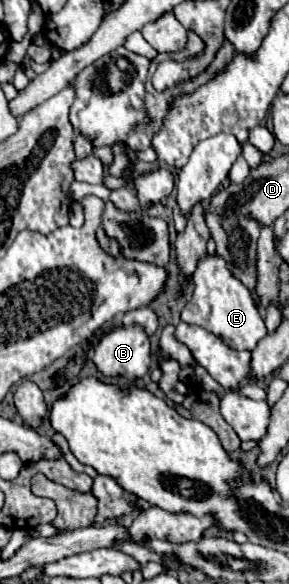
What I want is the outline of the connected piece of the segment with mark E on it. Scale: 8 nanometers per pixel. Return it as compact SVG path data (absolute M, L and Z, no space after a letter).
M206 256L200 260L194 272L194 294L192 300L182 310L182 320L186 324L200 326L216 336L234 350L254 350L258 340L266 336L266 326L258 308L250 296L250 292L228 272L224 260L220 256Z

